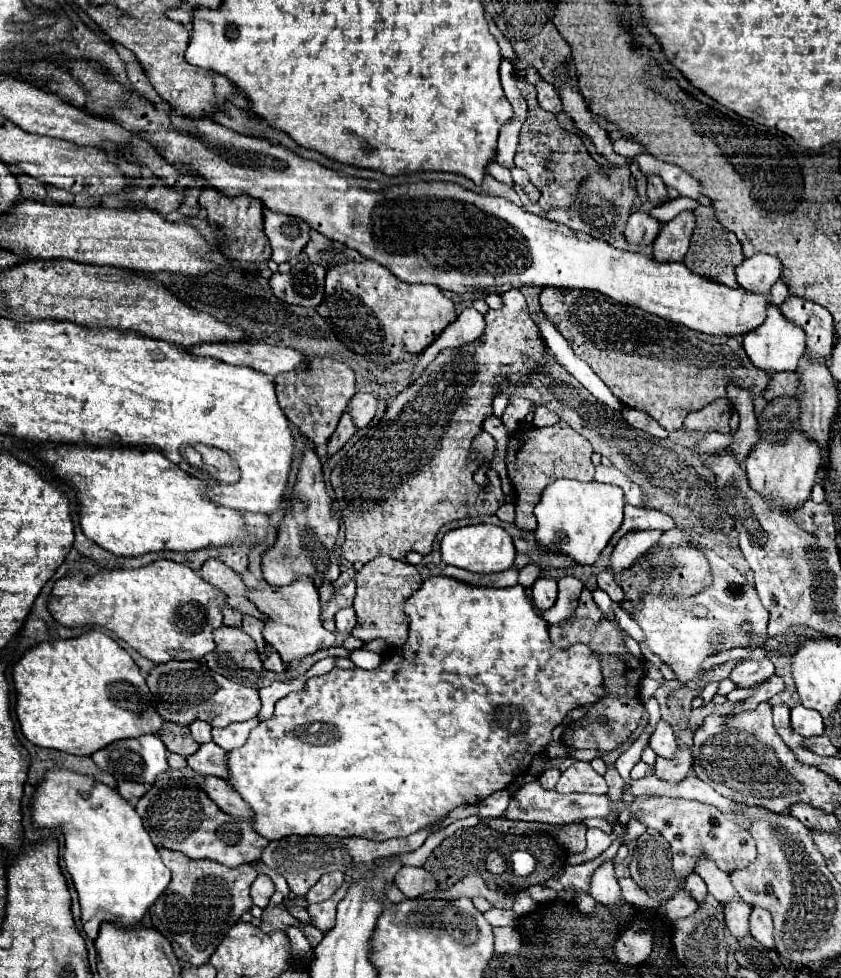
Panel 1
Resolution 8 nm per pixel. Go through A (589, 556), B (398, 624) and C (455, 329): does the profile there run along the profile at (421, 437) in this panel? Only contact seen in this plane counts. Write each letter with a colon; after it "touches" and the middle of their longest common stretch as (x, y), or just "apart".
A: apart
B: touches (381, 556)
C: touches (452, 347)

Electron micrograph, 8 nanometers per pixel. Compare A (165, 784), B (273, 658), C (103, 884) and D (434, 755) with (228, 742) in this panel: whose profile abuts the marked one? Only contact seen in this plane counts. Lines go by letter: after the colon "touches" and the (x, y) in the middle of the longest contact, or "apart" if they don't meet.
A: apart
B: apart
C: apart
D: touches (247, 738)

